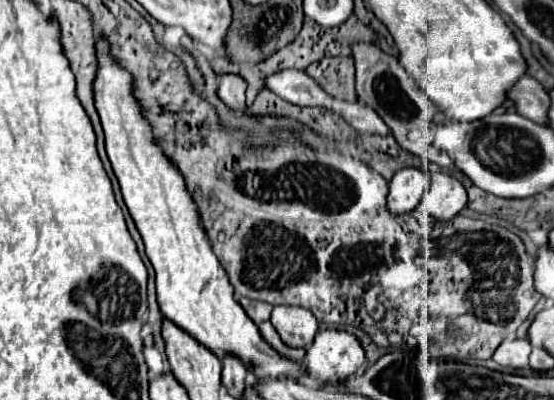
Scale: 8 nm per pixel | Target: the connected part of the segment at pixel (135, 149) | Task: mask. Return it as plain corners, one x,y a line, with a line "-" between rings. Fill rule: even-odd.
97,39
95,47
99,61
93,83
95,107
105,131
107,155
119,179
123,201
143,237
145,253
157,273
157,301
163,317
189,333
197,343
211,349
219,359
223,359
223,355
235,355
257,379
285,377
303,381
307,377
305,365
283,357
267,345
257,325
233,299
233,287
211,251
181,173
153,143
151,127
141,117
139,105
131,97
131,75
109,57
105,39
-
155,203
161,207
161,213
155,213

